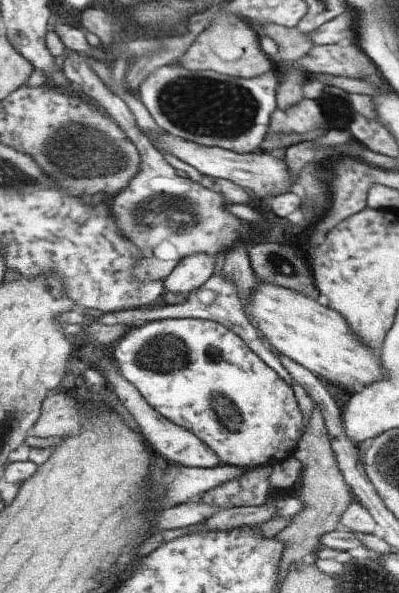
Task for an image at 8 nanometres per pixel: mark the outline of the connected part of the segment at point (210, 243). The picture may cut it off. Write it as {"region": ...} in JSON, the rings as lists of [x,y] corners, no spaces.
{"region":[[[68,54],[61,68],[64,75],[78,85],[84,95],[102,104],[108,115],[111,115],[132,143],[139,148],[139,173],[124,190],[112,197],[112,203],[109,205],[116,228],[141,251],[142,259],[133,267],[135,278],[142,283],[147,279],[162,279],[162,267],[174,267],[187,255],[200,252],[214,256],[218,251],[226,251],[240,240],[246,241],[236,237],[249,237],[252,231],[248,222],[238,221],[236,216],[232,216],[230,211],[225,209],[225,205],[230,203],[224,201],[223,195],[204,189],[198,183],[192,183],[190,179],[178,177],[174,173],[174,169],[162,159],[162,155],[147,136],[138,129],[124,101],[100,81],[86,63],[84,56]]]}

